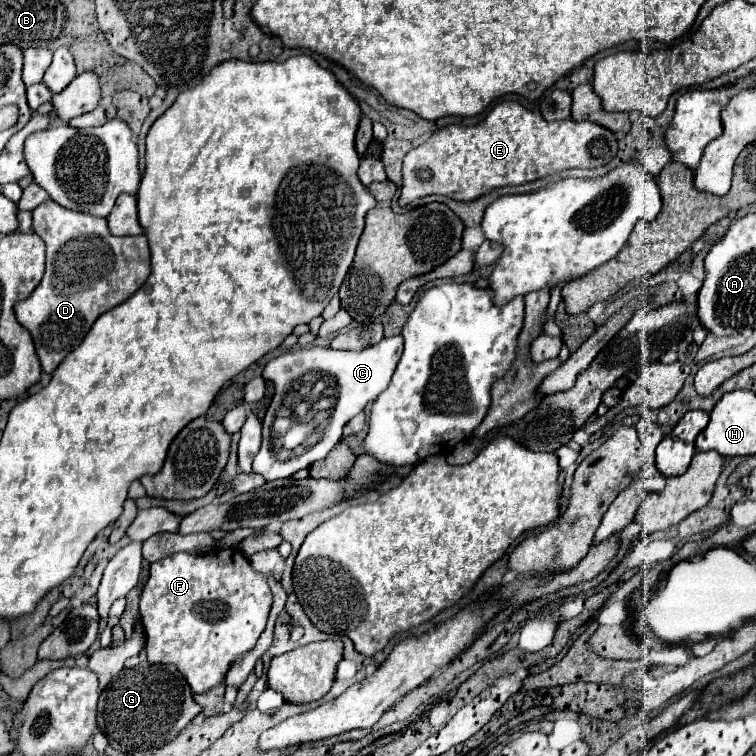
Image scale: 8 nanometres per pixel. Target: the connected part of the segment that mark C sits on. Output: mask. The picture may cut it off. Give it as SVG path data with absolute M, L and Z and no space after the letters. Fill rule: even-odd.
M393 336L393 338L383 338L379 344L367 346L363 350L333 350L333 348L313 346L313 348L301 348L301 350L287 352L287 354L281 354L277 358L271 358L267 362L265 370L263 370L263 378L273 382L275 394L273 394L273 402L269 404L269 410L263 418L263 444L261 444L261 450L255 454L253 472L261 474L265 480L291 478L297 470L309 468L311 464L323 460L333 450L333 446L339 444L341 434L343 434L343 426L389 386L389 380L395 372L399 358L401 358L401 352L403 352L403 340L401 340L401 336ZM313 372L321 372L323 376L327 376L327 398L333 398L333 390L337 392L335 394L335 410L329 418L327 428L323 430L323 438L317 444L305 448L297 456L293 454L287 460L277 460L277 454L273 452L273 446L271 446L271 426L273 426L275 414L281 406L283 396L289 392L291 384L295 380L299 380L303 374L313 374Z

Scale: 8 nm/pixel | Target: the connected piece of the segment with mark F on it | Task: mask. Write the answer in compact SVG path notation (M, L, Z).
M217 548L207 554L177 552L151 564L149 580L141 594L139 614L145 628L145 650L151 664L173 664L185 676L195 694L205 694L223 684L227 670L255 648L265 630L271 610L271 590L267 580L253 572L247 558L237 548Z

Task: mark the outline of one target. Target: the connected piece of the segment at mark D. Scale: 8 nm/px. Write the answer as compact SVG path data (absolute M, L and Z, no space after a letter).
M47 200L33 210L33 232L37 232L47 244L45 274L39 286L33 290L33 294L27 300L21 300L15 304L15 316L31 332L43 372L51 374L63 362L63 358L83 342L93 322L103 312L125 302L131 294L135 294L141 288L141 284L147 280L149 270L151 270L149 244L143 234L141 236L113 236L107 228L105 218L71 212L53 200Z

